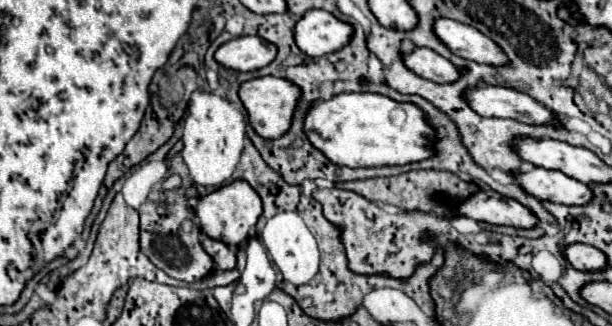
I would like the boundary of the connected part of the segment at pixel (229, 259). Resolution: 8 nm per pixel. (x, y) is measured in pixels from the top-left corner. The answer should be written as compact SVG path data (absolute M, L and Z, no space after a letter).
M207 236L203 238L203 248L205 252L213 258L213 262L221 268L221 270L233 270L235 264L237 264L237 258L235 258L235 250L229 248L227 244L221 244L217 240L209 240Z

